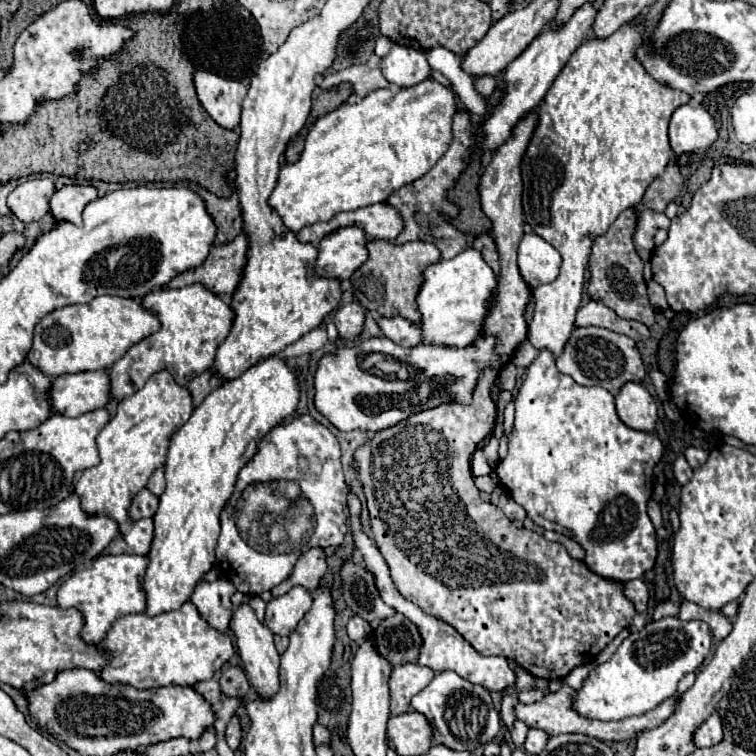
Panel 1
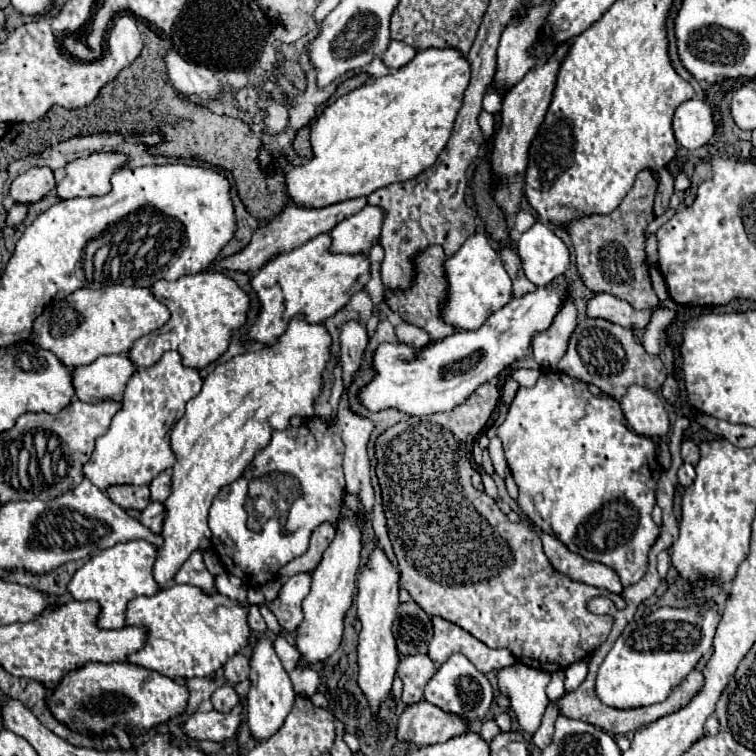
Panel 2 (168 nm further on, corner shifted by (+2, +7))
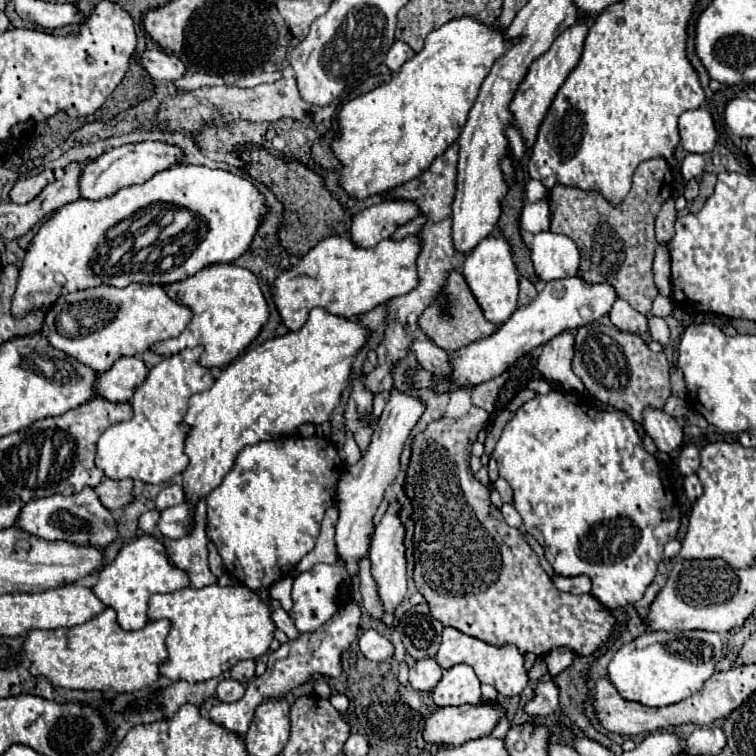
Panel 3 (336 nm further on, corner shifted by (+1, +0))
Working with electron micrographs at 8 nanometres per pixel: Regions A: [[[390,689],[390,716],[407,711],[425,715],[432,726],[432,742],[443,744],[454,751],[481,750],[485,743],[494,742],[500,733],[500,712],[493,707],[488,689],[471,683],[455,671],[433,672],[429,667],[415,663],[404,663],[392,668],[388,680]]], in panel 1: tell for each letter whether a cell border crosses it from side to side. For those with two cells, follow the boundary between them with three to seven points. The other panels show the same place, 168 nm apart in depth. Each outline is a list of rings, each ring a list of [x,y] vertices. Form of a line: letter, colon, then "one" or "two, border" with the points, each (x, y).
A: two, border (436, 672), (431, 680), (410, 701), (409, 704), (412, 709)

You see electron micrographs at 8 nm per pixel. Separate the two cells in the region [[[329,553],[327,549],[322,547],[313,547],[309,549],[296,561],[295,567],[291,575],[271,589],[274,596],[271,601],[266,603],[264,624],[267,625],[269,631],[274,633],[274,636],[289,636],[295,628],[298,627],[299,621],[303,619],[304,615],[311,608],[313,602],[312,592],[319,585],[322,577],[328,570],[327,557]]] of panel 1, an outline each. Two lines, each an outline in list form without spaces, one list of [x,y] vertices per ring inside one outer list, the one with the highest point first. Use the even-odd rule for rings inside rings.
[[[313,547],[309,549],[296,561],[295,567],[291,575],[271,589],[274,597],[285,595],[292,587],[303,586],[309,592],[313,592],[319,585],[322,577],[328,570],[327,557],[329,553],[327,549],[322,547]]]
[[[303,586],[292,587],[285,595],[266,603],[264,624],[274,636],[289,636],[311,608],[312,592]]]

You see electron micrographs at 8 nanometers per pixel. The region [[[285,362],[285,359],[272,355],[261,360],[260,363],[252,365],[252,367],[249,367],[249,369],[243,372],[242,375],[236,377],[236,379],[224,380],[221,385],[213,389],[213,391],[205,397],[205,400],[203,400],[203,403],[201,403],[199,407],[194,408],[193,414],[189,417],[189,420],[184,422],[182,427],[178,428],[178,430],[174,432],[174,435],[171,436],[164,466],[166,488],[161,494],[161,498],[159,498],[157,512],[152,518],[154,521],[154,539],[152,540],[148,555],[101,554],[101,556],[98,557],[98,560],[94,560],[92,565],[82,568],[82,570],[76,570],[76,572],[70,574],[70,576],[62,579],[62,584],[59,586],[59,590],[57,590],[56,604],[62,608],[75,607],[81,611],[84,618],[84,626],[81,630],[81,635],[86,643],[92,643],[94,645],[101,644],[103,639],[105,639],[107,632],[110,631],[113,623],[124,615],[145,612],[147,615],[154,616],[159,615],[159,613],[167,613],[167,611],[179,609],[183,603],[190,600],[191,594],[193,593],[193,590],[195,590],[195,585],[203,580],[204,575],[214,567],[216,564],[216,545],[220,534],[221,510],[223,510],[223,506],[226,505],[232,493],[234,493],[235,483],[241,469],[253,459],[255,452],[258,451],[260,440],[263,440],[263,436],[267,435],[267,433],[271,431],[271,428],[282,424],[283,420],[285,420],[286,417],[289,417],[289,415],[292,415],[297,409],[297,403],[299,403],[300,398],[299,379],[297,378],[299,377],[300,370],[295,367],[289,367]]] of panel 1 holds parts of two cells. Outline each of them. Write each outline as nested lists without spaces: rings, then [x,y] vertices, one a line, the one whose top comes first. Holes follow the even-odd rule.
[[[272,355],[252,365],[236,379],[224,380],[213,389],[199,407],[194,408],[189,420],[171,436],[164,474],[165,491],[159,498],[157,512],[153,516],[154,539],[148,551],[148,566],[142,581],[147,606],[145,613],[159,615],[179,609],[190,600],[195,585],[216,564],[216,545],[220,534],[220,514],[235,490],[238,475],[253,459],[260,440],[271,428],[282,424],[292,415],[299,403],[299,369],[289,367],[285,359]]]
[[[101,554],[92,565],[76,570],[62,579],[56,604],[62,608],[79,609],[84,618],[81,635],[86,643],[101,644],[113,623],[124,615],[145,612],[147,606],[142,581],[148,566],[148,555]]]

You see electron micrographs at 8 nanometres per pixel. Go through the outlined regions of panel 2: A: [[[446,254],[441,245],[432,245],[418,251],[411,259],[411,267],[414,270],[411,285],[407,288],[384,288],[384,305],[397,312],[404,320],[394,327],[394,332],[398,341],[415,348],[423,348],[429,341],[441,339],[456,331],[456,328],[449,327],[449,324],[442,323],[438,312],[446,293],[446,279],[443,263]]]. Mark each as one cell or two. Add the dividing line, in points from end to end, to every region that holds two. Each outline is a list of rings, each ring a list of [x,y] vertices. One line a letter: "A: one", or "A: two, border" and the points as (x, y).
A: two, border (404, 322), (413, 323), (421, 327), (432, 340)

